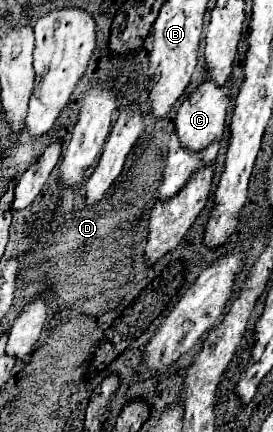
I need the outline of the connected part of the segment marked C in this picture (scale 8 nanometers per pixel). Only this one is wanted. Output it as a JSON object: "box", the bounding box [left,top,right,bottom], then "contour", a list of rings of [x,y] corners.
{"box":[174,82,232,152],"contour":[[[204,82],[192,94],[188,94],[188,98],[180,104],[174,120],[180,144],[192,152],[198,152],[206,148],[212,140],[220,138],[224,132],[224,122],[230,102],[232,102],[232,82],[224,84],[224,88],[216,88],[216,84],[212,82]]]}

